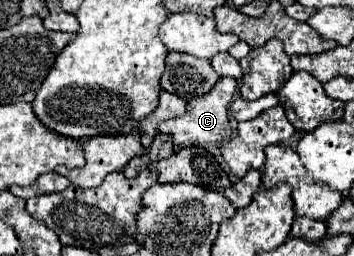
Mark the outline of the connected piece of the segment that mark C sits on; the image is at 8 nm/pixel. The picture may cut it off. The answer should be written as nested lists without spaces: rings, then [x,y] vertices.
[[[219,77],[219,81],[211,87],[209,93],[195,97],[193,101],[187,103],[185,115],[169,119],[159,123],[159,131],[167,133],[173,137],[173,145],[175,149],[179,149],[181,145],[193,145],[193,143],[221,143],[227,141],[233,135],[233,129],[229,125],[229,105],[235,97],[235,89],[237,89],[237,81],[233,77]]]

